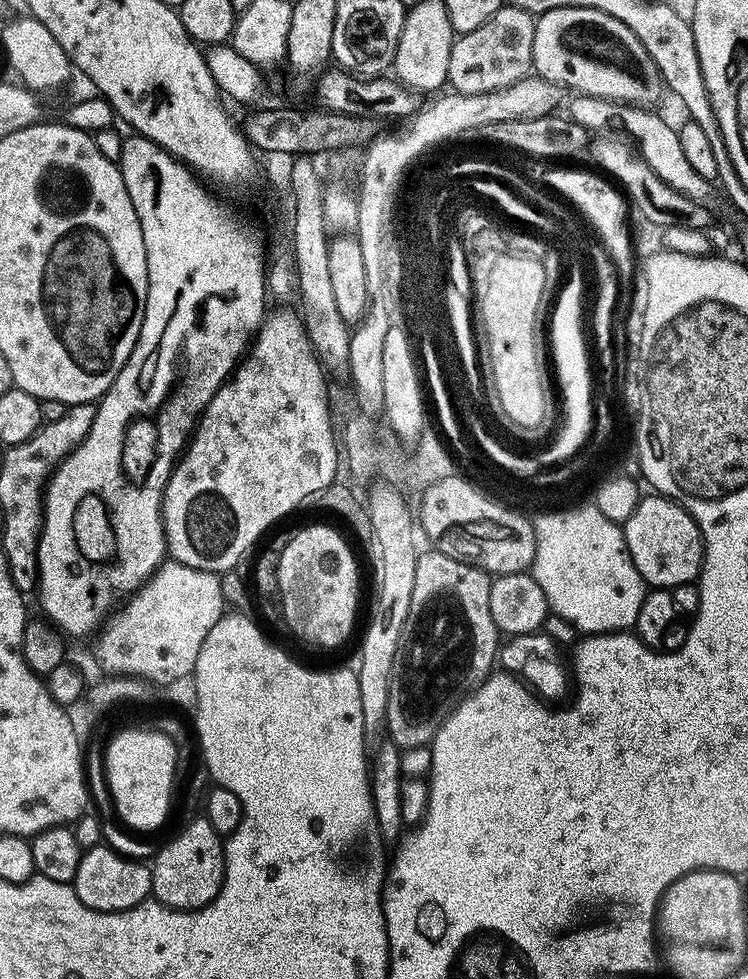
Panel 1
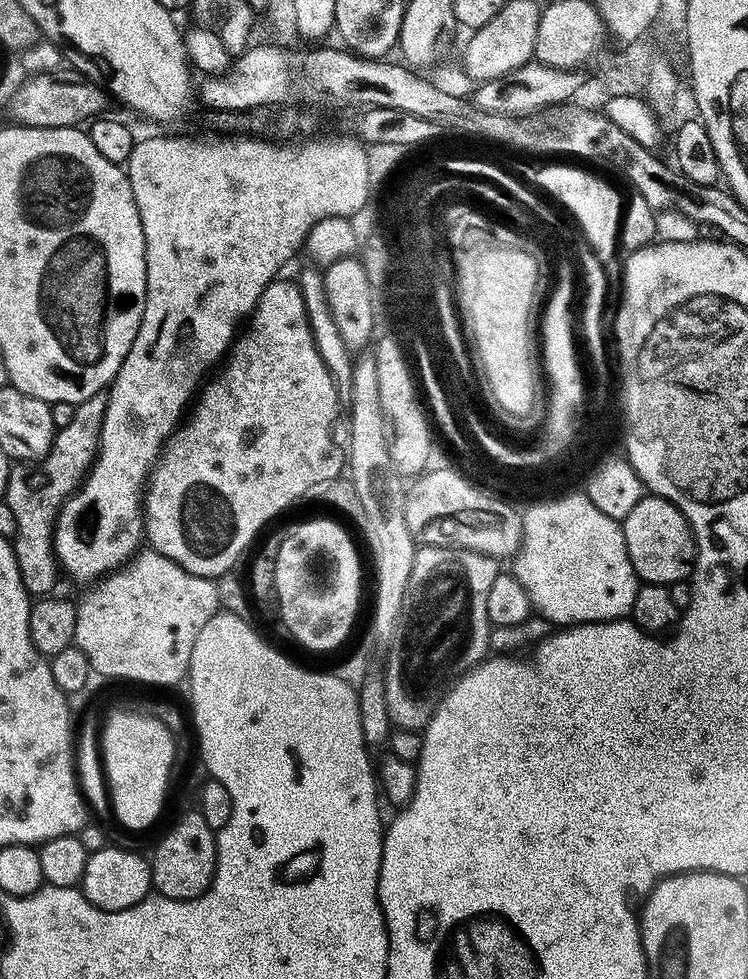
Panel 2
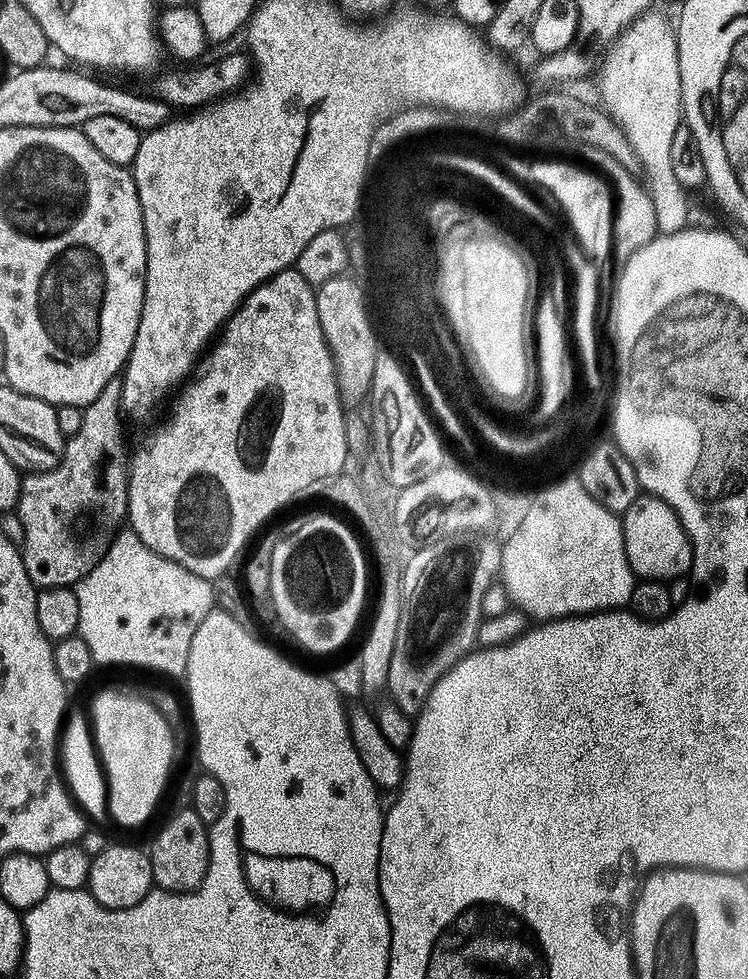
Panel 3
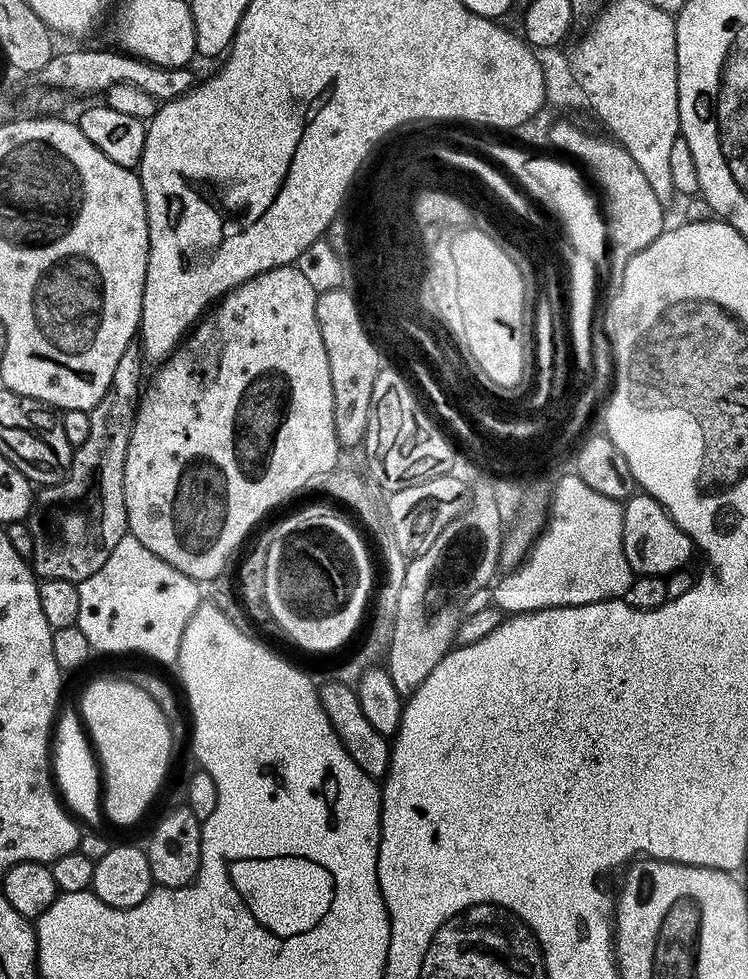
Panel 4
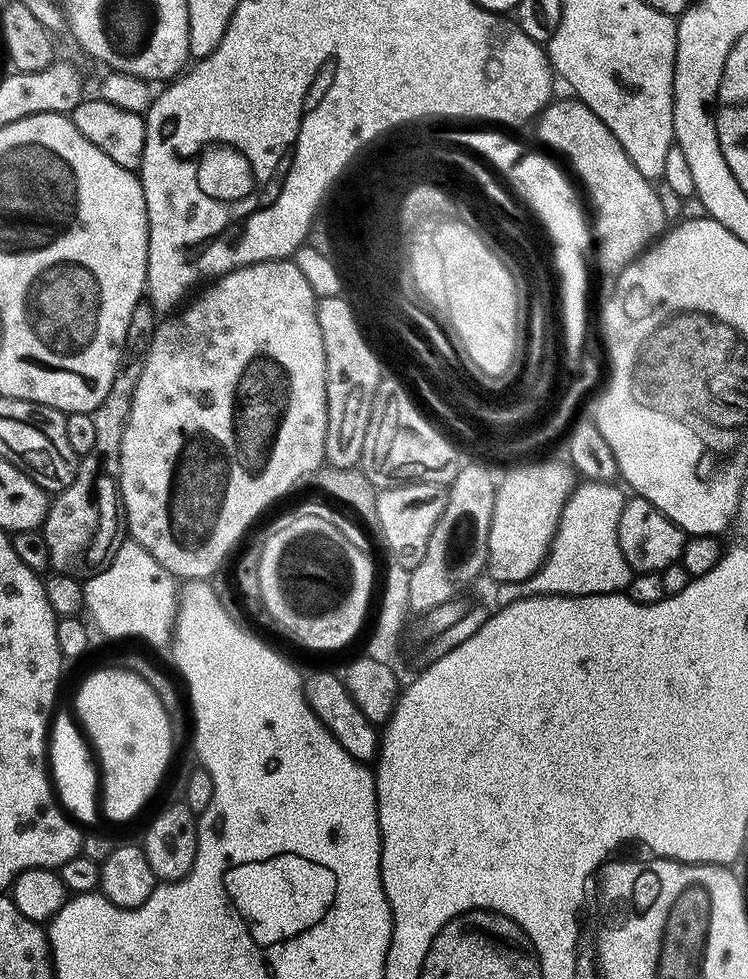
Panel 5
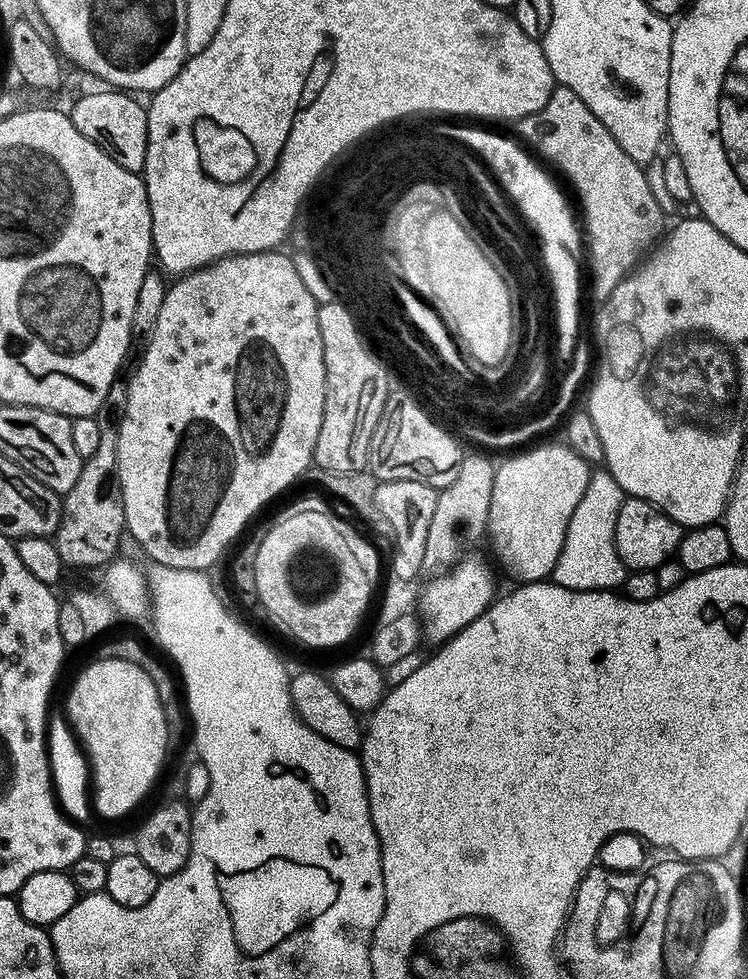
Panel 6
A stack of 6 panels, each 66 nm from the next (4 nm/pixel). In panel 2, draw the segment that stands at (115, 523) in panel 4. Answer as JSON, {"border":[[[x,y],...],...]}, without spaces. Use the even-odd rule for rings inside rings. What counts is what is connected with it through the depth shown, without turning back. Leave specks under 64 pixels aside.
{"border":[[[107,395],[91,396],[76,405],[72,421],[57,431],[52,449],[39,462],[16,462],[8,473],[8,485],[2,498],[14,514],[18,534],[11,541],[12,549],[22,574],[22,582],[29,597],[47,597],[56,584],[58,561],[52,546],[52,533],[56,531],[56,515],[68,497],[84,483],[100,451],[100,431],[106,418]]]}

